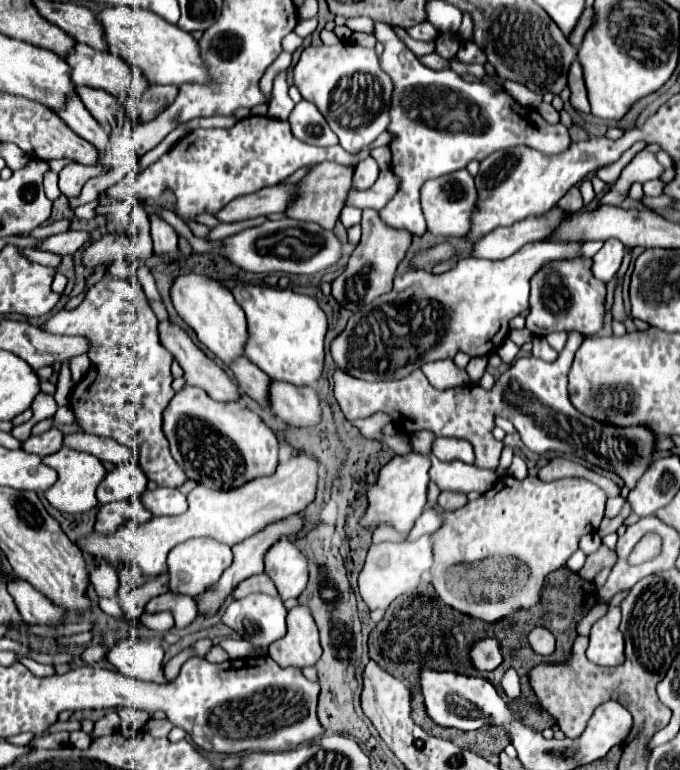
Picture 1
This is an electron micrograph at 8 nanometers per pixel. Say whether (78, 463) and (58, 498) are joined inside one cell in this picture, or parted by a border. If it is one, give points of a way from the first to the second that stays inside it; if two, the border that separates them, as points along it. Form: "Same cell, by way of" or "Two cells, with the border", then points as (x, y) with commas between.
Same cell, by way of (63, 499)

